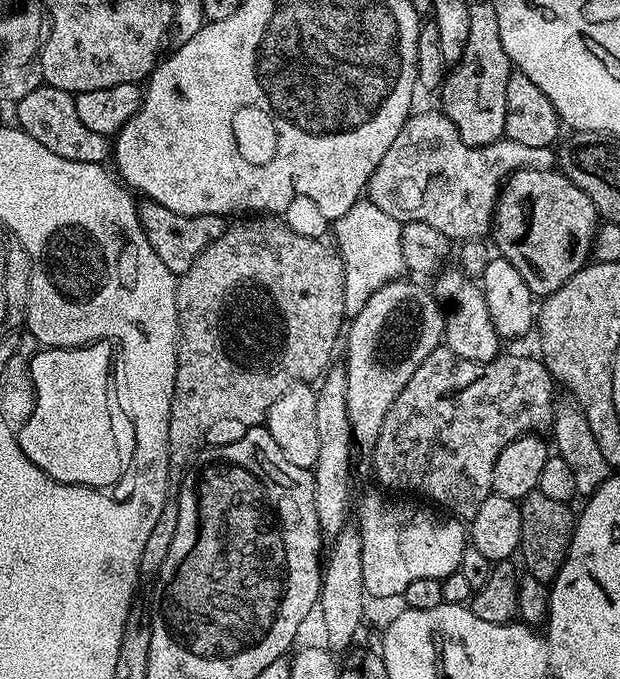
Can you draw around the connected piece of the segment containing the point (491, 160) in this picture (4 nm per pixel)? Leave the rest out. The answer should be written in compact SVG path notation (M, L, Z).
M413 111L407 122L398 130L398 138L390 145L390 150L382 154L382 162L374 170L368 180L367 199L390 214L390 218L399 220L401 224L410 222L426 222L426 226L434 226L434 230L442 230L449 240L465 242L480 240L492 231L492 215L496 212L496 199L505 180L513 172L521 172L524 168L551 169L557 163L558 156L552 148L535 148L522 146L522 142L514 142L507 138L496 140L481 148L472 148L458 134L454 122L450 122L443 111L419 112Z

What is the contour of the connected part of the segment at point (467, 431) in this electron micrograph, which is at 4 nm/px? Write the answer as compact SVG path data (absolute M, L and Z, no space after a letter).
M443 346L434 349L422 366L410 374L410 382L402 386L402 394L394 398L394 406L390 406L382 422L382 434L378 434L378 442L372 447L370 459L376 467L379 487L393 488L396 494L417 492L429 496L433 505L441 504L436 506L457 520L472 521L474 514L478 514L478 506L493 495L492 471L498 454L519 436L539 433L552 423L554 381L543 359L533 356L501 354L483 364L458 358Z

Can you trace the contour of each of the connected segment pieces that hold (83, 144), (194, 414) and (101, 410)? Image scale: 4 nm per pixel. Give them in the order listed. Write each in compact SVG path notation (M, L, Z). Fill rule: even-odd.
M41 83L30 90L30 94L15 101L15 123L26 134L30 134L46 150L58 154L58 158L70 158L70 162L90 162L91 164L104 164L110 156L109 137L97 134L90 130L78 118L78 106L73 93L66 90L51 88L50 85Z
M244 218L241 220L244 220L241 224L229 223L224 229L222 238L218 238L218 242L206 246L206 250L198 254L194 266L190 266L190 270L186 270L186 274L179 277L176 286L180 338L176 346L176 381L174 382L174 398L170 406L168 472L169 480L176 480L180 484L184 482L186 469L189 467L187 466L188 459L191 458L195 448L203 449L209 442L227 442L233 439L232 424L241 424L239 427L244 430L263 425L268 419L270 406L278 402L278 398L287 388L295 384L319 381L333 363L332 351L336 348L336 339L339 336L341 339L342 329L346 324L344 263L341 262L339 252L331 243L323 244L322 241L315 240L312 236L303 236L302 233L287 228L280 218Z
M95 340L81 348L41 347L32 355L28 367L34 386L36 401L26 423L18 429L20 448L50 478L67 484L69 480L84 480L84 484L108 484L124 472L128 452L132 452L132 428L124 420L124 412L116 408L112 392L108 392L108 379L114 370L114 348L107 340Z

